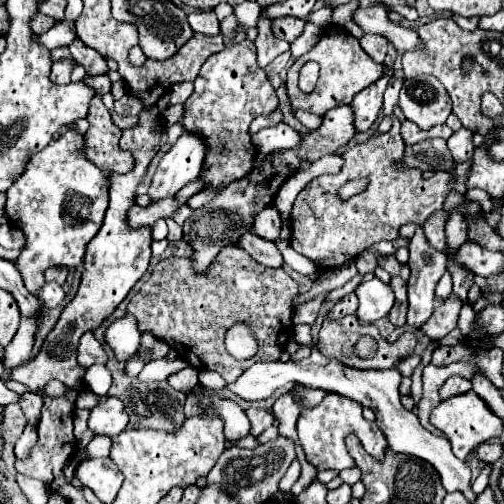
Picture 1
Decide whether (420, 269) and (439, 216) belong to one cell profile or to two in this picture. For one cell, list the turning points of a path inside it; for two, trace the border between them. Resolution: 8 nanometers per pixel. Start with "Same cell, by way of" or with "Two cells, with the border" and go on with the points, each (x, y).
Two cells, with the border (422, 226), (424, 236), (427, 238), (428, 244), (432, 248), (437, 249), (437, 251), (445, 251)

